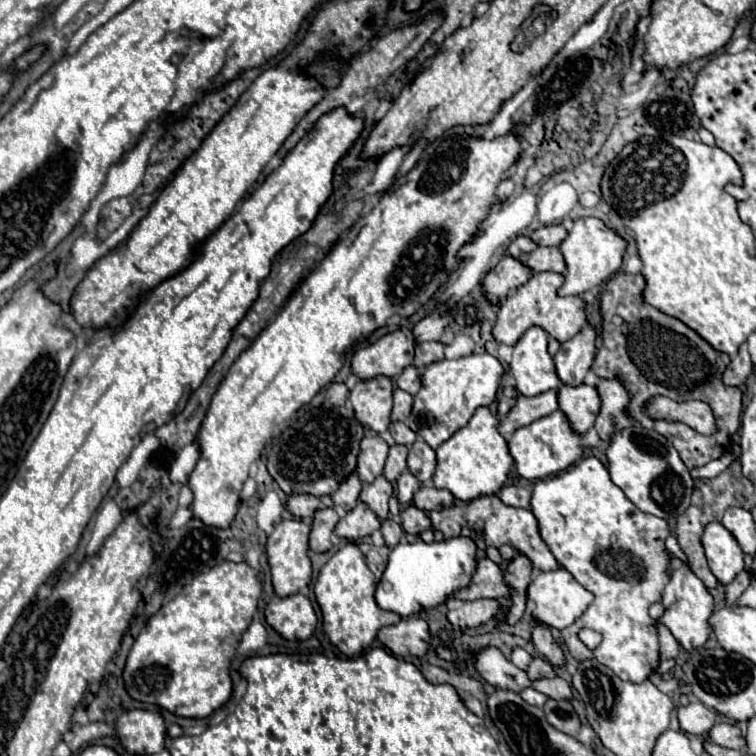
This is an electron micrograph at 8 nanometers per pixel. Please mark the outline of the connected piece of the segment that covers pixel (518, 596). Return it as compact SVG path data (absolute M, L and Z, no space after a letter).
M517 554L509 562L509 566L505 570L505 580L515 590L511 594L513 606L511 606L509 614L507 614L507 622L509 624L515 624L523 616L523 612L525 612L525 606L527 606L527 588L531 584L531 570L533 570L533 564L523 554Z

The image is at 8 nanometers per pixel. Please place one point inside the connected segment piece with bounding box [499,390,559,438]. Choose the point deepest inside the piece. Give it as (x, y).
(526, 410)

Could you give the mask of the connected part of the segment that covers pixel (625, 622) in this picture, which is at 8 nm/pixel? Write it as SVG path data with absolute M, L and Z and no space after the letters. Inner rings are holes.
M595 456L579 460L575 466L571 466L571 470L535 482L531 512L539 522L539 532L543 540L547 542L559 564L565 570L569 570L575 576L575 580L595 596L595 600L583 612L583 616L579 616L571 626L561 630L571 656L579 662L597 660L599 664L611 668L625 682L643 682L645 678L649 678L659 666L659 642L655 620L649 616L647 610L651 604L661 600L663 588L671 580L671 556L665 548L665 540L671 534L667 520L645 514L631 500L627 500L623 490L611 482L605 464ZM581 628L591 628L603 636L601 644L595 650L589 650L577 638L577 632Z

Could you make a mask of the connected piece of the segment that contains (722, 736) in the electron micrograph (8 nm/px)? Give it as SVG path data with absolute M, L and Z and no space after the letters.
M729 722L715 724L709 732L709 738L715 744L725 746L725 748L733 748L733 750L745 750L745 746L747 746L741 730L735 724L729 724Z

